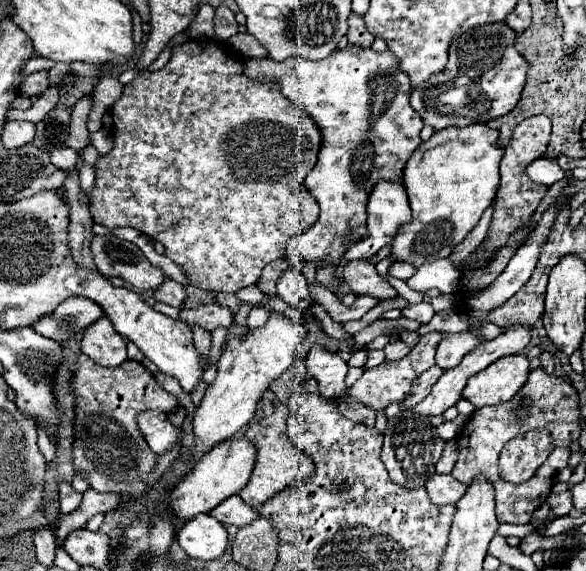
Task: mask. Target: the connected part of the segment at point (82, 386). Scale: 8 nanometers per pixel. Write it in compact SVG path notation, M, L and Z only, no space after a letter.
M85 354L79 356L73 390L77 396L73 444L75 472L79 472L91 488L99 492L119 492L123 502L129 502L131 496L141 498L147 492L145 482L157 456L145 444L135 418L143 410L169 414L177 406L177 398L165 392L141 362L125 360L117 368L103 368Z

